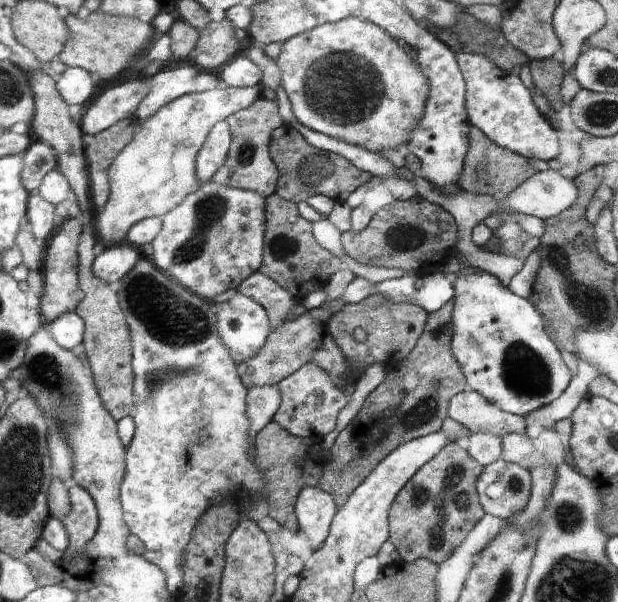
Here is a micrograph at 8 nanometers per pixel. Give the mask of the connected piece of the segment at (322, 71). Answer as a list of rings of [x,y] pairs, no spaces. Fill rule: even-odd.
[[[351,16],[332,24],[324,22],[283,43],[276,62],[282,71],[280,86],[288,95],[293,115],[302,126],[373,153],[406,145],[412,127],[424,113],[429,80],[413,59],[399,49],[399,42],[393,41],[393,36],[370,21]]]

